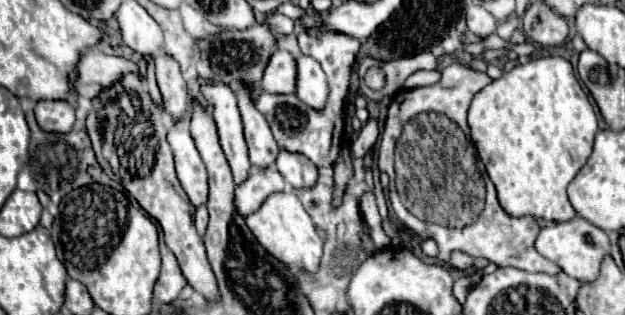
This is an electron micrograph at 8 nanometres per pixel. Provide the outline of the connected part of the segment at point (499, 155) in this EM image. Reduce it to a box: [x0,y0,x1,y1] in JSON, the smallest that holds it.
[468,58,598,222]

